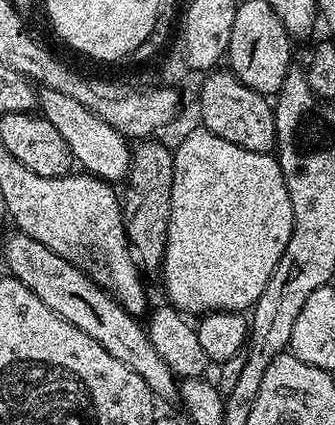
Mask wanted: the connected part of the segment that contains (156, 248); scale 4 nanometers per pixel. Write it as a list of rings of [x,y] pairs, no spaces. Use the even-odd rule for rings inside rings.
[[[144,140],[140,147],[132,150],[132,162],[128,166],[126,185],[122,190],[124,230],[128,234],[128,245],[132,247],[132,258],[141,271],[159,271],[164,265],[164,245],[170,224],[170,196],[174,188],[175,153],[156,150],[152,140]]]

